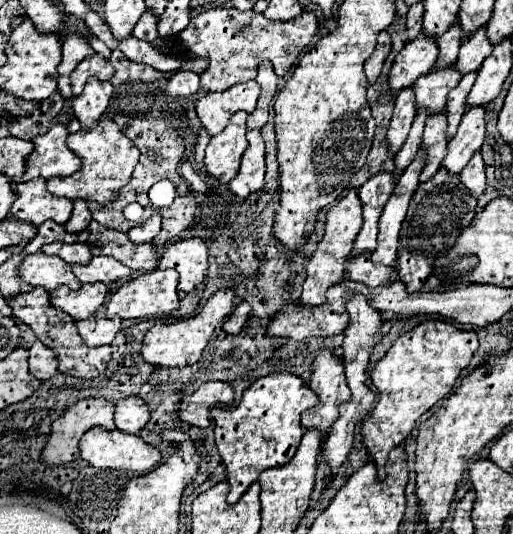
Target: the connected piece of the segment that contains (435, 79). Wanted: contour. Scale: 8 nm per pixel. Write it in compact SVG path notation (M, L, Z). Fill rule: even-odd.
M447 67L445 71L431 71L429 75L423 75L413 85L415 109L427 111L429 115L443 113L447 95L451 89L457 87L459 81L461 81L461 75L455 67Z

